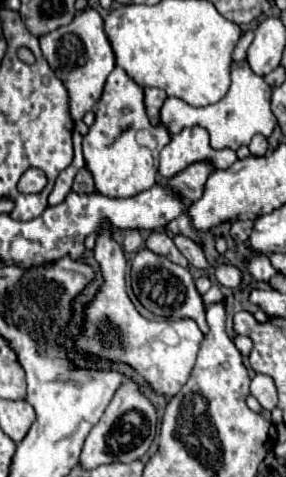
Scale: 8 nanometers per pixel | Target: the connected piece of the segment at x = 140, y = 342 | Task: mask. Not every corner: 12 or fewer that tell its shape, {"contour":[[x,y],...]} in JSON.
{"contour":[[99,234],[101,288],[85,312],[89,360],[127,364],[175,396],[203,332],[147,320],[125,292],[125,256]]}

